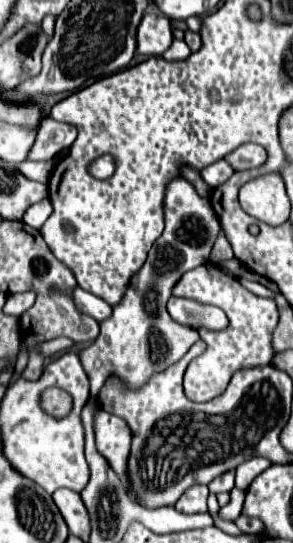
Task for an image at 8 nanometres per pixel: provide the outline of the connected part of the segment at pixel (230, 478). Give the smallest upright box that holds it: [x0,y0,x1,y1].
[208,471,234,495]

